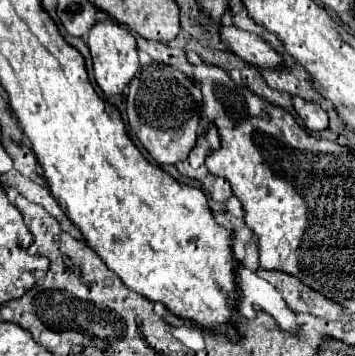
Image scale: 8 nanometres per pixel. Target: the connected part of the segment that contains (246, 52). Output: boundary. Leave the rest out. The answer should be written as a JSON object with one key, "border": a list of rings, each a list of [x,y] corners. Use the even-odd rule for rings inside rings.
{"border":[[[222,26],[220,38],[230,46],[230,50],[240,56],[244,62],[258,66],[258,68],[270,68],[274,62],[274,50],[256,34],[244,32],[236,26]]]}

